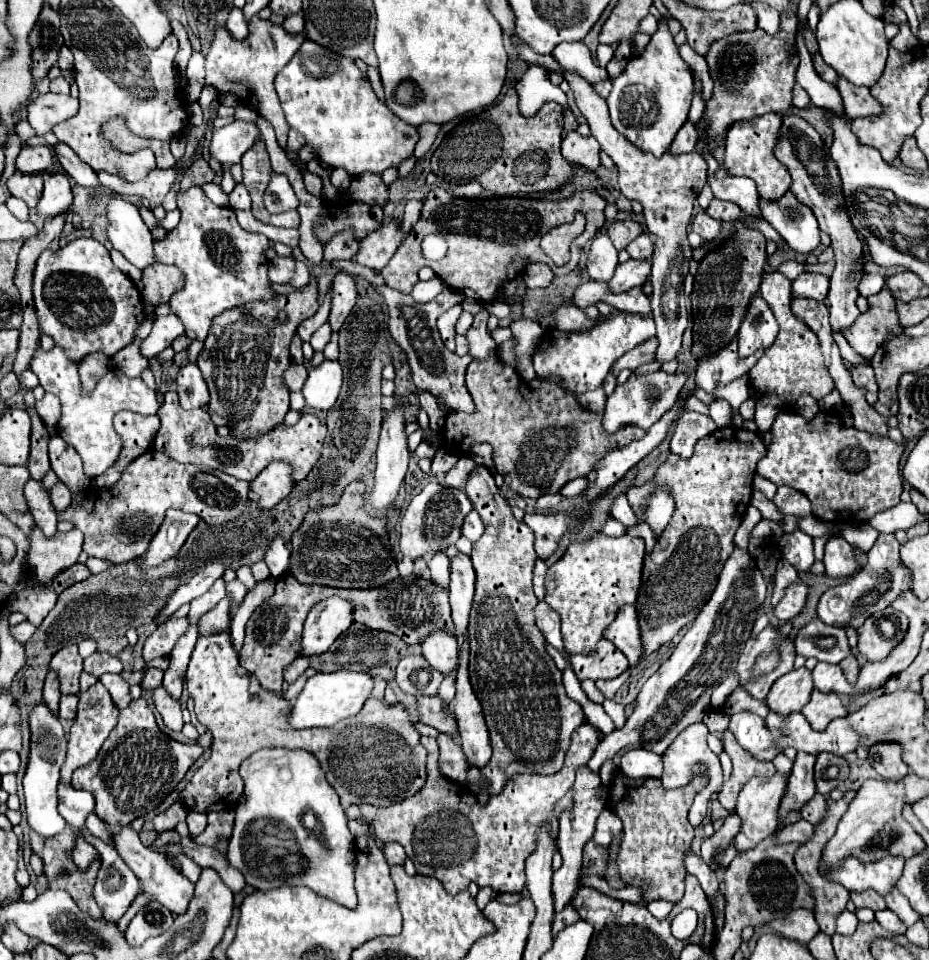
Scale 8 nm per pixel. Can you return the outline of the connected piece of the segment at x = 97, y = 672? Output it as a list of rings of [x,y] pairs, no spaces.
[[[96,651],[85,659],[85,671],[99,678],[104,673],[121,673],[123,666],[121,661],[109,653]]]

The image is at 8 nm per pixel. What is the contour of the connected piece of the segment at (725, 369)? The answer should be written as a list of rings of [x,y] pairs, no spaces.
[[[733,337],[729,341],[729,347],[725,345],[715,355],[703,357],[697,363],[695,383],[697,383],[699,389],[705,389],[707,393],[713,393],[713,389],[719,383],[729,383],[729,381],[745,375],[757,363],[757,359],[761,355],[763,355],[763,351],[757,351],[747,359],[739,359],[739,355],[737,355],[737,337]]]

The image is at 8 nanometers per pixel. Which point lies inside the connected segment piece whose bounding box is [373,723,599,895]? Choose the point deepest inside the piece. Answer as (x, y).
(445, 831)

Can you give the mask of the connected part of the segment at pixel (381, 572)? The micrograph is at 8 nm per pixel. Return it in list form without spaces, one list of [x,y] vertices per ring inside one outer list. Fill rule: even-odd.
[[[349,483],[335,505],[309,511],[291,537],[289,575],[305,585],[329,585],[345,589],[381,587],[395,577],[397,565],[389,545],[387,517],[373,517],[365,511],[365,483]]]

